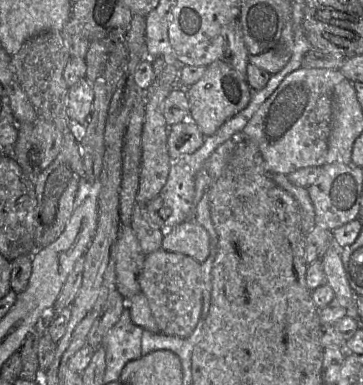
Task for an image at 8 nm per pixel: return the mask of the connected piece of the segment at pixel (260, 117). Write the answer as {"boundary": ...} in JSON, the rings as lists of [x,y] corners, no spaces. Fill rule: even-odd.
{"boundary":[[[303,68],[288,74],[271,96],[258,108],[243,128],[242,136],[258,146],[269,174],[290,173],[306,167],[321,168],[326,164],[328,140],[332,126],[332,97],[337,84],[345,79],[339,69]]]}

